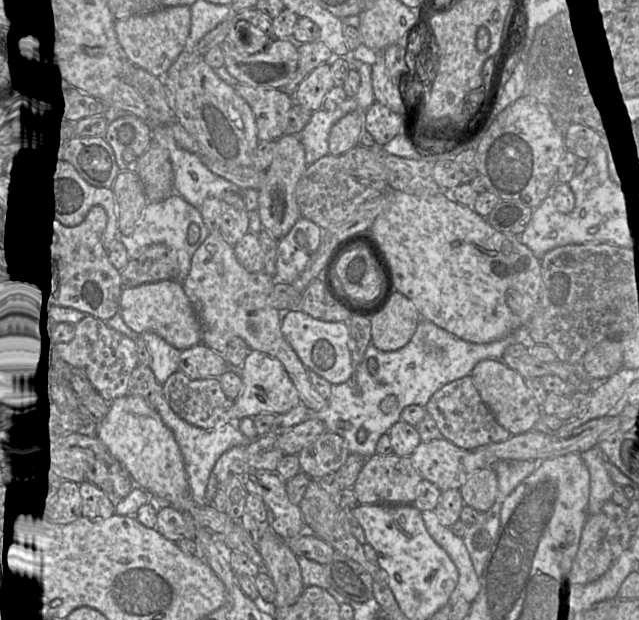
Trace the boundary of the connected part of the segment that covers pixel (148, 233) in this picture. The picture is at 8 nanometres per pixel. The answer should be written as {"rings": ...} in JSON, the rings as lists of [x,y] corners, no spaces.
{"rings":[[[173,194],[161,202],[148,202],[142,210],[130,236],[121,236],[130,259],[141,254],[154,244],[165,244],[177,253],[177,280],[185,278],[191,267],[191,258],[199,245],[207,238],[210,231],[204,224],[197,208],[189,204],[178,194]]]}

